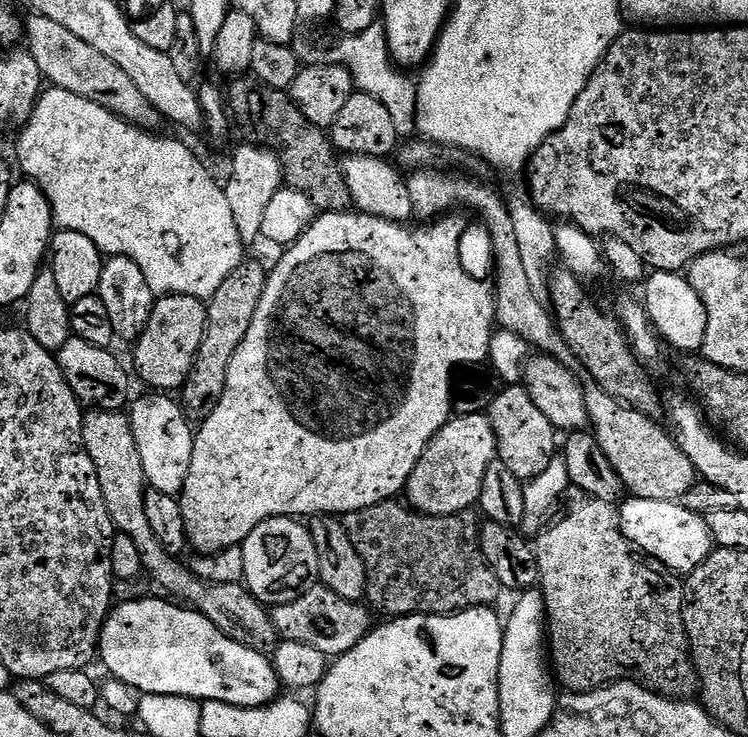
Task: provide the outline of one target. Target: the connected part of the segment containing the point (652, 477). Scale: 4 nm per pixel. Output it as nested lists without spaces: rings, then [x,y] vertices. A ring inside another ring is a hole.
[[[594,383],[587,385],[584,397],[590,417],[590,428],[595,435],[598,446],[602,446],[602,454],[606,454],[606,458],[610,458],[610,466],[614,466],[614,470],[618,470],[618,478],[622,478],[625,489],[632,496],[678,502],[692,488],[693,484],[697,483],[696,467],[690,462],[690,458],[686,458],[686,454],[682,454],[682,450],[670,435],[669,429],[667,427],[664,427],[665,429],[659,428],[648,417],[647,411],[633,408],[631,403],[624,400],[616,400],[613,396],[607,396]]]

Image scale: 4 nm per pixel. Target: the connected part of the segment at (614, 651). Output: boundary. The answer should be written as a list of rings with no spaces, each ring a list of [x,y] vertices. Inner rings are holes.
[[[569,487],[558,511],[545,523],[544,527],[534,536],[536,561],[540,571],[539,589],[544,596],[544,614],[546,617],[546,644],[550,649],[550,667],[561,689],[573,692],[593,692],[599,688],[607,688],[609,684],[617,682],[631,682],[640,684],[660,696],[669,700],[683,700],[697,695],[698,681],[696,667],[692,661],[692,647],[686,634],[684,625],[684,580],[677,573],[672,572],[662,562],[635,548],[622,534],[620,529],[620,513],[616,504],[607,504],[582,490]]]

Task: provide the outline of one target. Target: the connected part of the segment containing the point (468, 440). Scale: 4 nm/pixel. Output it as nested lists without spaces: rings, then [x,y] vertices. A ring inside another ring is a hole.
[[[487,415],[456,416],[428,443],[418,466],[414,466],[406,489],[407,503],[425,516],[467,512],[479,501],[482,478],[486,478],[486,470],[495,459],[496,435]]]

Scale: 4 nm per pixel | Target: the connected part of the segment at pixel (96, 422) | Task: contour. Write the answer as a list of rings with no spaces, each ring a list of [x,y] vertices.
[[[101,408],[85,411],[82,442],[86,446],[86,454],[90,454],[90,462],[94,462],[94,470],[98,470],[98,486],[102,486],[102,498],[106,502],[106,510],[115,531],[130,538],[130,542],[138,546],[144,572],[152,575],[153,582],[158,587],[165,588],[169,597],[183,602],[189,608],[195,608],[210,622],[214,622],[214,626],[218,626],[218,630],[222,630],[222,634],[226,634],[234,642],[250,650],[272,653],[278,643],[272,613],[243,583],[209,584],[207,580],[199,580],[192,573],[191,567],[187,563],[183,564],[183,559],[171,556],[162,542],[158,542],[149,520],[146,519],[146,481],[142,470],[142,454],[138,454],[138,442],[134,442],[131,419],[124,412],[111,412]]]

